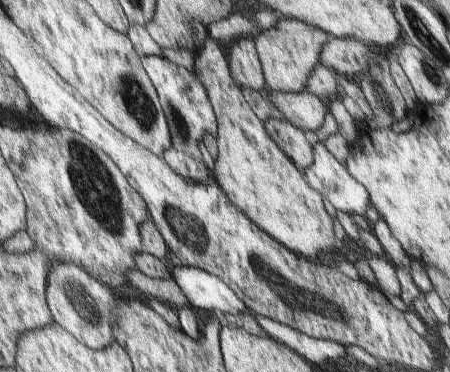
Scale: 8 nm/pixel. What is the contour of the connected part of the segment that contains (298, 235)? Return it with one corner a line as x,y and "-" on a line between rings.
209,33
203,47
194,54
194,72
207,89
216,114
218,155
214,160
215,181
257,227
264,229
285,247
317,259
321,253
335,251
333,219
323,207
321,194
305,183
303,175
267,135
263,122
245,100
233,81
226,54

